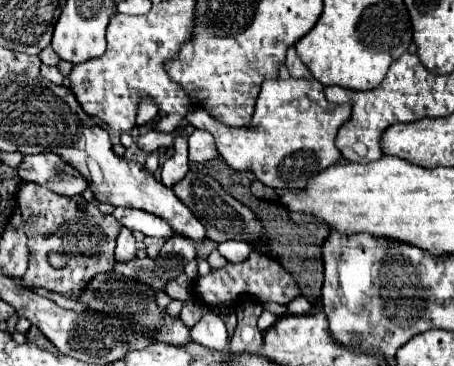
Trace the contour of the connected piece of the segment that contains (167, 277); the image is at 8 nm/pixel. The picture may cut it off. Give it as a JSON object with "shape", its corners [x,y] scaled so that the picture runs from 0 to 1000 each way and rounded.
{"shape":[[[383,642],[370,653],[348,691],[344,708],[330,708],[330,724],[322,724],[326,702],[317,708],[291,708],[282,719],[256,719],[256,746],[269,746],[282,762],[300,762],[308,773],[326,773],[339,795],[361,795],[361,784],[405,746],[405,730],[414,713],[432,702],[427,664],[410,648]]]}

